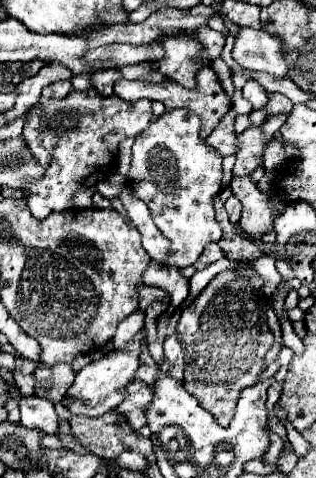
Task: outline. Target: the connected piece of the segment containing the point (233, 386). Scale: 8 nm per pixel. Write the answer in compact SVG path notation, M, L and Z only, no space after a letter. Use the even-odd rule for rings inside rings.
M237 261L237 267L221 271L211 283L197 295L197 299L183 311L177 323L177 335L185 345L185 379L183 387L199 399L201 407L207 407L209 413L217 419L221 427L227 427L235 415L235 405L239 391L255 385L259 373L263 371L263 357L273 345L273 333L267 325L265 307L267 295L261 293L263 279L251 267L251 261Z

